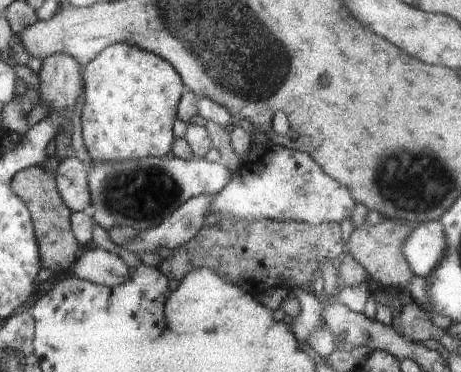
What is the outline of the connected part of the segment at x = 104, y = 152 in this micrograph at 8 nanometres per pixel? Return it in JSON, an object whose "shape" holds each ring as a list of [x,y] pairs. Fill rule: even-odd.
{"shape":[[[120,42],[105,47],[82,75],[86,99],[81,128],[87,153],[95,164],[170,156],[173,126],[185,89],[171,65],[151,52]]]}

